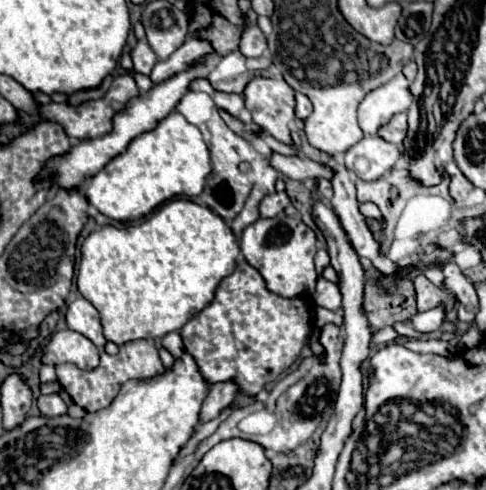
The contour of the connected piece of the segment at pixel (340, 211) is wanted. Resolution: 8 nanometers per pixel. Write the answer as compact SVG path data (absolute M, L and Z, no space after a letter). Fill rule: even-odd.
M329 157L329 167L333 167L337 171L335 179L333 179L333 211L337 213L341 227L347 235L347 239L351 241L353 249L357 251L359 257L365 257L373 263L375 269L379 269L385 275L399 275L403 273L403 269L393 263L391 259L387 259L381 251L379 251L379 241L373 237L373 233L369 231L367 223L365 223L365 215L359 211L359 203L355 199L355 185L351 181L351 173L339 165L333 157Z

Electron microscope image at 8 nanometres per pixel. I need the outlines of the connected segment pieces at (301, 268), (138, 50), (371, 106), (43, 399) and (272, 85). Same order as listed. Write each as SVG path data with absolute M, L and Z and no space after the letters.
M279 213L271 219L257 219L255 223L243 229L239 237L241 253L247 263L253 265L267 281L269 291L281 297L299 297L311 295L315 291L317 273L313 267L313 257L317 251L317 235L311 227L307 227L301 219L295 219L287 213Z
M137 41L137 45L131 49L131 59L133 59L133 69L143 75L149 75L153 65L157 63L157 55L151 51L147 41Z
M397 73L385 85L373 89L359 105L359 127L365 135L377 135L395 113L407 111L411 105L409 81L403 73Z
M41 395L37 399L37 405L39 405L39 411L47 417L55 417L55 415L67 415L67 405L65 401L59 397L59 395Z
M257 77L245 87L245 107L251 119L269 135L291 145L291 125L295 121L295 91L285 79Z

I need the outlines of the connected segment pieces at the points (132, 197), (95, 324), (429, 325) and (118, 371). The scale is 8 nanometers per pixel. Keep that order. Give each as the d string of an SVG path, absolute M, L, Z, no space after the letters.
M169 113L153 131L135 137L125 153L113 157L95 177L87 179L85 199L109 219L133 221L149 215L157 205L177 195L199 195L209 173L209 147L201 131L187 123L181 113Z
M77 297L69 309L67 309L67 325L71 331L77 331L85 335L89 341L93 341L99 349L105 347L107 339L101 333L101 323L99 323L99 313L97 309L83 297Z
M435 307L431 311L413 315L409 321L411 321L411 325L413 325L415 331L419 331L419 333L431 333L431 331L435 331L435 329L441 327L443 319L445 319L445 309L443 307Z
M145 339L123 343L117 355L107 355L103 351L101 353L101 363L93 371L83 371L83 369L79 369L79 367L75 367L71 363L57 365L55 369L57 369L57 381L61 383L61 387L71 395L71 399L79 407L83 407L89 413L109 407L125 381L129 381L129 379L147 379L147 377L161 375L165 371L157 349L153 347L151 341L145 341Z

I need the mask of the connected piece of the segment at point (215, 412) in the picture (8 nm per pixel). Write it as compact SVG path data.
M231 381L211 385L211 389L209 389L209 393L201 405L201 411L199 411L199 423L207 423L207 421L219 417L219 413L225 407L229 407L235 393L237 393L237 385Z

